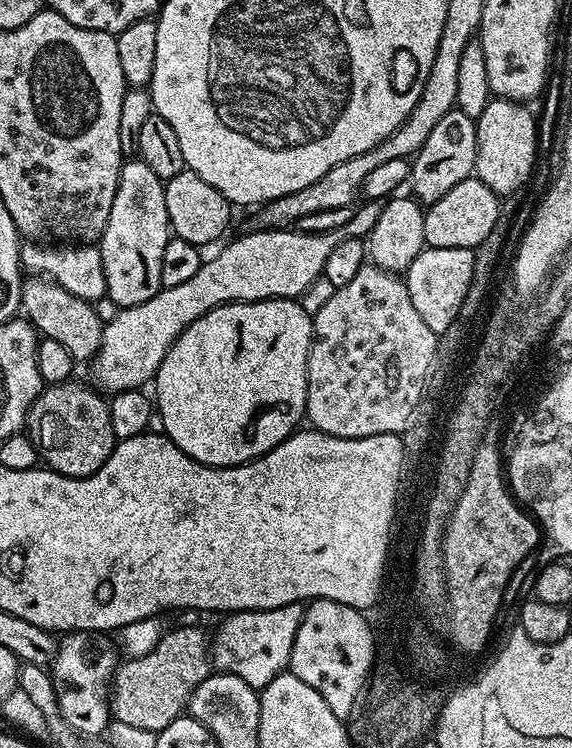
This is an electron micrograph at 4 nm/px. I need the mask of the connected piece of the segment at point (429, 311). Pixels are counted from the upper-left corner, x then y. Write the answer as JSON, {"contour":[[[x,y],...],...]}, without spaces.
{"contour":[[[425,246],[410,262],[406,283],[410,302],[422,317],[422,322],[437,334],[443,334],[461,319],[463,298],[470,287],[471,272],[474,270],[475,254],[470,248],[429,248]]]}

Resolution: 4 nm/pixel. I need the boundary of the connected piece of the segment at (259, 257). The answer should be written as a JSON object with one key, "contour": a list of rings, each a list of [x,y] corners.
{"contour":[[[266,228],[251,230],[245,236],[232,240],[217,256],[203,261],[198,274],[193,274],[186,282],[173,288],[161,288],[152,298],[133,308],[121,308],[120,313],[104,325],[102,342],[91,361],[92,376],[95,387],[108,394],[130,392],[143,389],[144,383],[155,377],[156,371],[162,366],[162,358],[174,346],[174,342],[202,314],[214,310],[223,304],[249,304],[259,300],[291,300],[300,295],[317,279],[323,277],[326,258],[330,258],[330,250],[338,246],[342,239],[339,231],[335,232],[302,232],[287,228]]]}

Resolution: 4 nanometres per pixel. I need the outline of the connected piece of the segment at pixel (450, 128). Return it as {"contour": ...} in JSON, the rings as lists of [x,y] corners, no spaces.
{"contour":[[[450,111],[446,114],[446,118],[441,118],[438,126],[434,126],[434,130],[430,133],[430,138],[426,138],[426,142],[422,146],[422,150],[417,152],[410,164],[410,189],[411,195],[417,201],[423,202],[425,205],[433,204],[438,198],[442,198],[442,194],[447,194],[449,190],[454,190],[454,186],[458,186],[458,182],[469,179],[476,170],[476,122],[473,117],[462,114],[458,111]]]}

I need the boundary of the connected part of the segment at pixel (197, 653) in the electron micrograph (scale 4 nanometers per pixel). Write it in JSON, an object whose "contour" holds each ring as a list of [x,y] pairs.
{"contour":[[[172,628],[161,635],[160,641],[141,656],[125,659],[112,675],[110,685],[110,716],[115,723],[134,726],[147,732],[161,732],[180,716],[185,715],[188,700],[198,686],[213,671],[210,659],[210,636],[200,628]]]}

